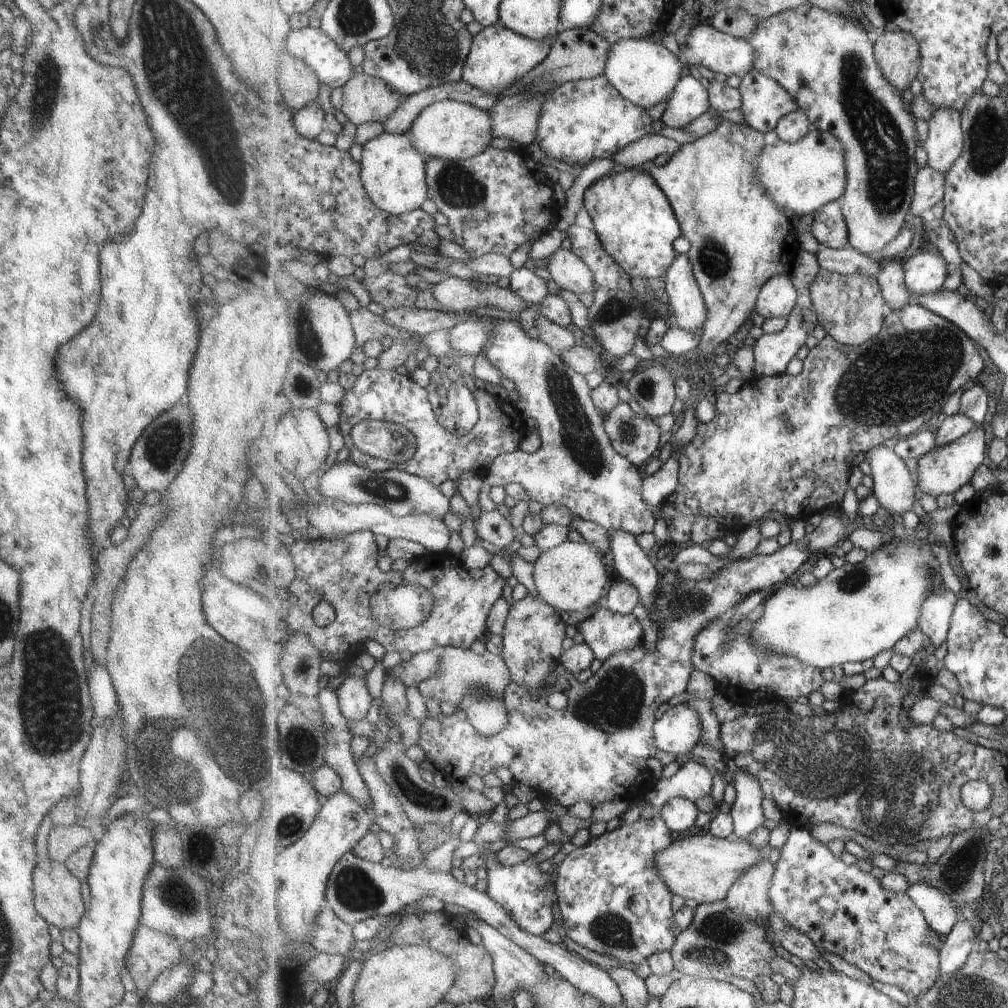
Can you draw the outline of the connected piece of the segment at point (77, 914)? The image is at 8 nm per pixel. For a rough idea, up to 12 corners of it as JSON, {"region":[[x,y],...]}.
{"region":[[43,858],[31,873],[35,912],[59,930],[84,911],[81,883]]}

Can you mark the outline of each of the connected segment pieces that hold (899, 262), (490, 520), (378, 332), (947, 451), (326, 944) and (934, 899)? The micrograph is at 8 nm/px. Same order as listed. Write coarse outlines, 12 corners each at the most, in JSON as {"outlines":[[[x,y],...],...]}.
{"outlines":[[[905,260],[884,262],[878,276],[892,310],[907,306]],[[497,509],[474,522],[479,538],[509,549],[518,531]],[[366,308],[349,312],[355,330],[350,360],[365,362],[363,344],[381,341],[416,344],[420,336],[402,331]],[[987,426],[918,459],[918,490],[937,498],[969,484],[987,456]],[[323,908],[312,944],[323,954],[352,958],[354,928]],[[923,881],[906,892],[929,926],[948,935],[961,920],[958,905]]]}

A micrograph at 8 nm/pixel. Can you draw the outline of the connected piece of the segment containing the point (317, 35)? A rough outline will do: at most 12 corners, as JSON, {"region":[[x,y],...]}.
{"region":[[296,22],[290,53],[320,81],[343,87],[360,71],[321,27]]}

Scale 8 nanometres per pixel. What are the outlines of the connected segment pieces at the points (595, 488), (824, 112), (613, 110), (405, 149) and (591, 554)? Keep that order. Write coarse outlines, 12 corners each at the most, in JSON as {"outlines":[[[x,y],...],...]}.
{"outlines":[[[519,321],[482,348],[541,448],[503,453],[486,490],[653,532],[643,474],[612,445],[584,374]],[[805,1],[745,40],[845,143],[848,244],[911,215],[916,116],[855,17]],[[603,74],[557,86],[537,142],[586,165],[653,132]],[[410,132],[363,145],[371,200],[394,215],[428,198],[426,158]],[[566,540],[533,563],[539,598],[583,611],[608,593],[601,552]]]}

